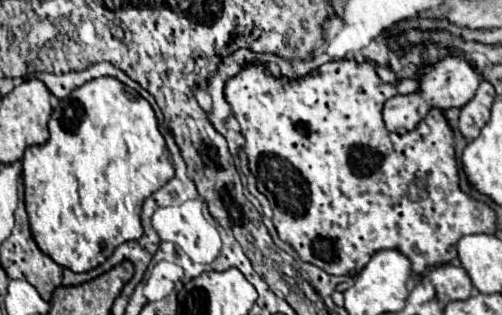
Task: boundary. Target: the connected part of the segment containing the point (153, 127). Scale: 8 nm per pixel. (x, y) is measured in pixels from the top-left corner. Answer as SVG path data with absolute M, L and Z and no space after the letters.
M114 78L90 80L60 100L50 116L48 130L48 142L30 146L22 158L24 202L30 230L38 248L56 264L72 272L90 272L110 258L114 248L128 240L138 240L144 234L140 226L142 202L174 176L174 168L168 162L166 142L158 130L152 106Z

